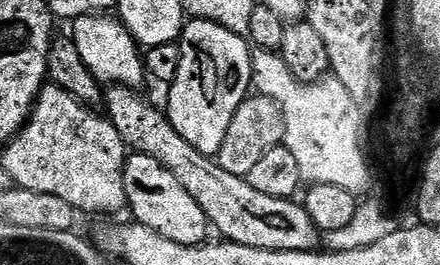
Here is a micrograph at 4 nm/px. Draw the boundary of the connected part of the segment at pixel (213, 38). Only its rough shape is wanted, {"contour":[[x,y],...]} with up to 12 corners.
{"contour":[[190,19],[171,126],[216,157],[250,95],[251,44]]}

